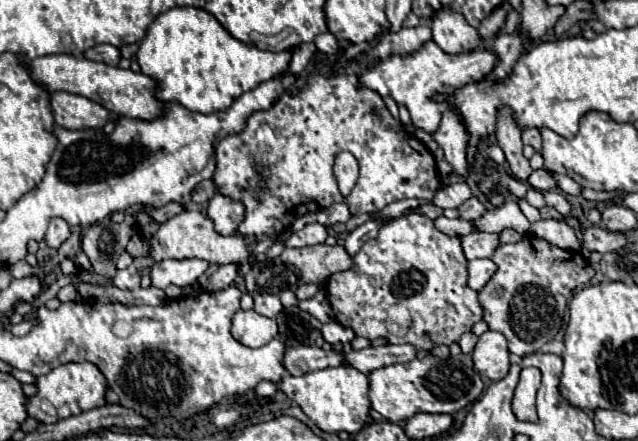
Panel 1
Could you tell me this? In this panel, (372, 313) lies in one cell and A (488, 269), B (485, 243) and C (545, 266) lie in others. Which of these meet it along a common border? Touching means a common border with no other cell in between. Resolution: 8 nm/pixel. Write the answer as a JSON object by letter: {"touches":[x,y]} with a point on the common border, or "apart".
{"A":{"touches":[467,279]},"B":{"touches":[463,249]},"C":{"touches":[480,305]}}

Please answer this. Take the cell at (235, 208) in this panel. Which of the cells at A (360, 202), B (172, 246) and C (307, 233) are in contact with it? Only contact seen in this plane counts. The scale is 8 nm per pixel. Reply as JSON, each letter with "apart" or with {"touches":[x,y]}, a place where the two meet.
{"A":{"touches":[240,202]},"B":{"touches":[215,228]},"C":"apart"}

